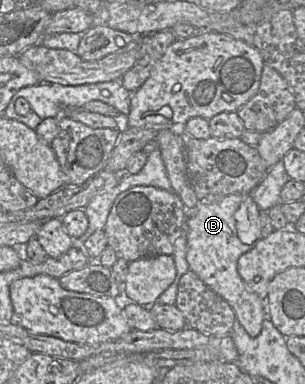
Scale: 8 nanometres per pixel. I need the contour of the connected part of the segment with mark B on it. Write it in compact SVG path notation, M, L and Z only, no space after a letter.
M233 194L214 203L198 203L194 209L186 210L190 211L185 220L187 233L186 259L189 270L193 271L210 289L221 296L231 306L236 320L251 338L258 336L261 332L263 321L266 318L266 303L245 285L238 273L237 262L242 254L251 250L254 244L261 239L259 208L251 194Z

